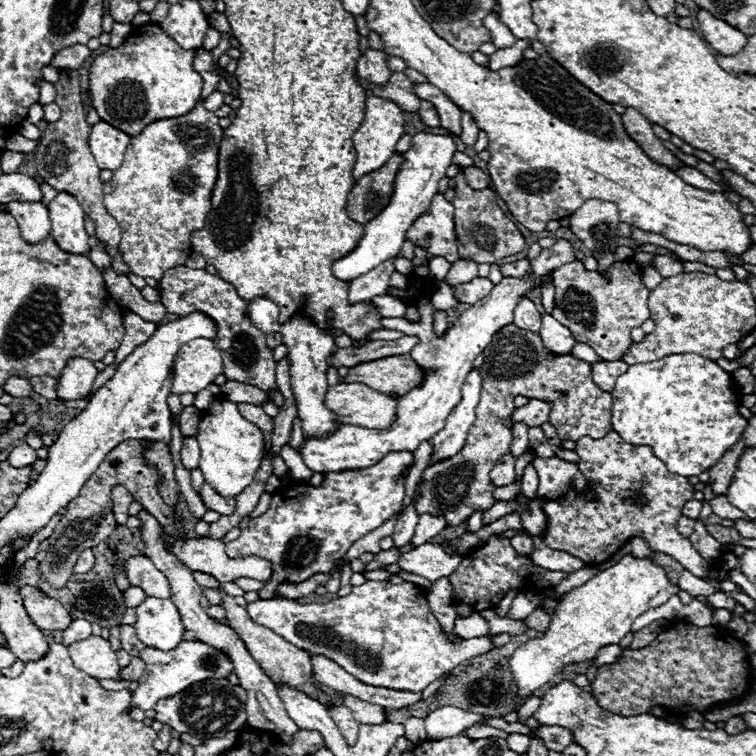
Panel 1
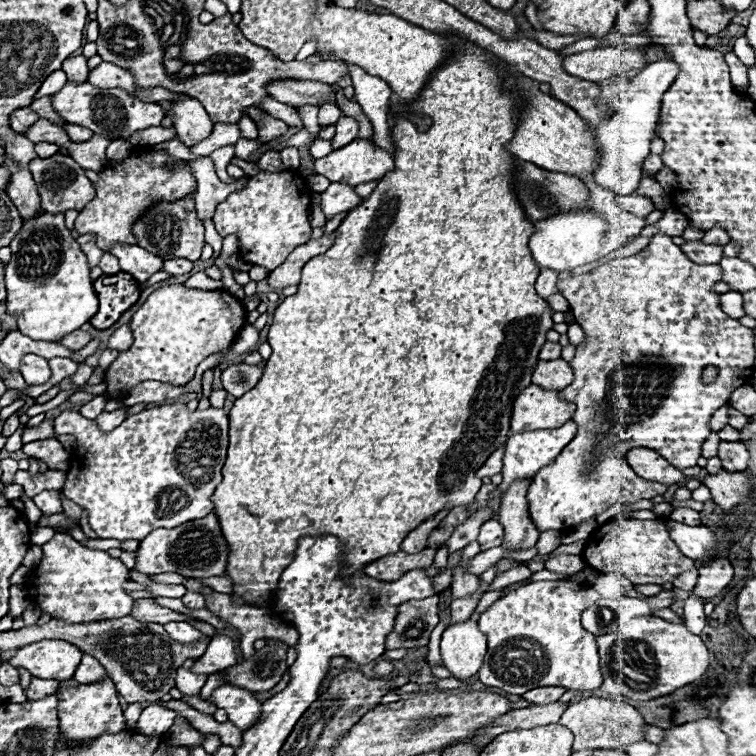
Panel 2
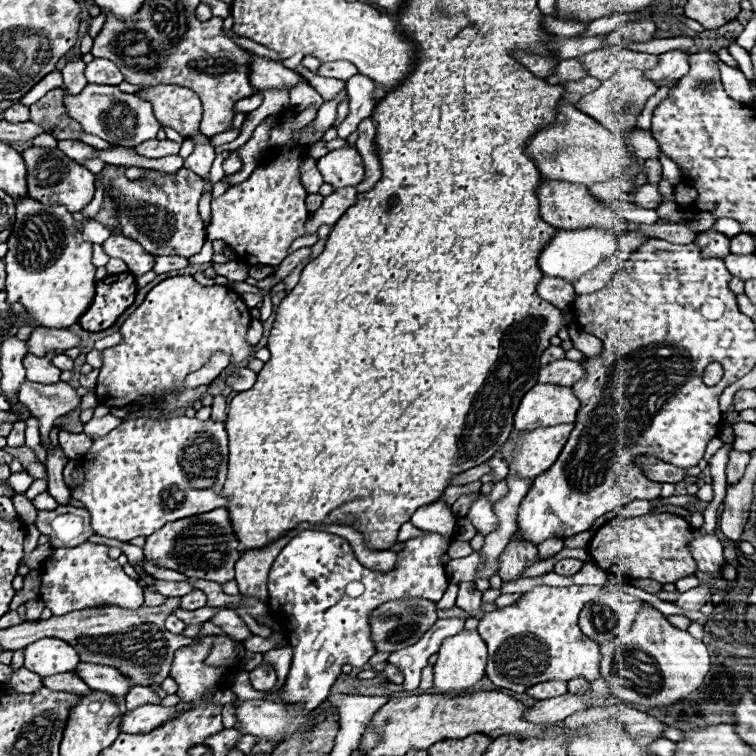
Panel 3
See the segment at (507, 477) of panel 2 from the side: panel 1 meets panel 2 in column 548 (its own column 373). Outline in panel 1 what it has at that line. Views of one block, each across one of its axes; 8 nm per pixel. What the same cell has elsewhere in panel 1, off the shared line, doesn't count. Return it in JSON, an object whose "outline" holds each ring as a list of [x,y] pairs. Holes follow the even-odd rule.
{"outline":[[[502,278],[500,284],[494,286],[490,296],[478,300],[470,308],[466,308],[460,318],[450,326],[442,336],[436,336],[434,332],[434,306],[430,304],[430,298],[420,300],[416,304],[420,322],[410,324],[406,318],[382,318],[380,324],[390,330],[400,330],[408,336],[418,336],[420,342],[412,348],[410,356],[420,368],[424,370],[424,380],[418,388],[414,388],[410,394],[402,396],[398,400],[398,420],[390,424],[390,428],[384,430],[366,430],[362,426],[346,426],[340,424],[330,436],[326,438],[304,438],[304,446],[298,450],[304,464],[312,472],[340,472],[346,468],[366,468],[382,460],[388,452],[398,450],[416,450],[420,442],[430,440],[436,432],[444,428],[446,418],[456,408],[456,404],[462,400],[462,384],[472,370],[472,362],[482,350],[490,344],[492,336],[506,324],[512,322],[512,312],[520,300],[522,294],[528,294],[532,290],[532,282],[524,278]]]}

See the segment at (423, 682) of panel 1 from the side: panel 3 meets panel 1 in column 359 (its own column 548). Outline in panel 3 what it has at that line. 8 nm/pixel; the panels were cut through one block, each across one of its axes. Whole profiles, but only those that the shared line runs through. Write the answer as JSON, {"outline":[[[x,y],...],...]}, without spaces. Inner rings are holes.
{"outline":[[[536,586],[512,606],[488,612],[478,624],[478,634],[488,644],[486,676],[496,686],[514,692],[526,692],[542,680],[572,680],[578,676],[594,680],[600,666],[600,648],[580,632],[578,614],[602,590],[600,586]]]}

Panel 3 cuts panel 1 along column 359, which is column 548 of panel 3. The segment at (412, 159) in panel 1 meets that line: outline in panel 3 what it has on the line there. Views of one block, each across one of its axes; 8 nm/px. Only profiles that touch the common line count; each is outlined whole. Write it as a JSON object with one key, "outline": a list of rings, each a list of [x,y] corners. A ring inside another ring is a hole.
{"outline":[[[584,228],[584,230],[558,230],[554,238],[542,248],[538,256],[538,266],[544,272],[544,276],[562,278],[566,282],[576,282],[586,272],[594,270],[600,262],[614,256],[618,250],[616,236],[612,232],[596,230],[596,228]]]}

